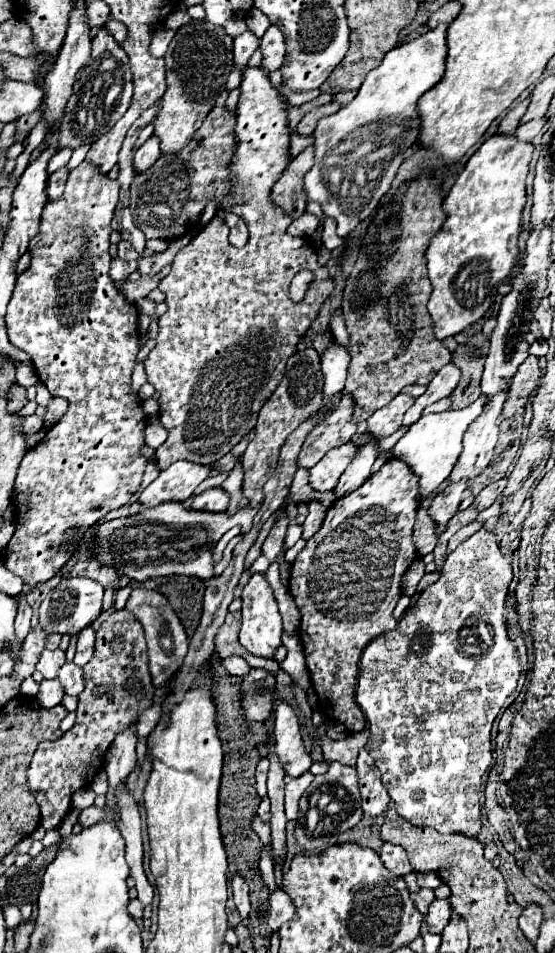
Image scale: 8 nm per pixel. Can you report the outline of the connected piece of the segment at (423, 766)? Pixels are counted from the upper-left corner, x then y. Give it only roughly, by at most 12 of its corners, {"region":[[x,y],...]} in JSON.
{"region":[[482,527],[362,653],[366,751],[412,825],[476,837],[520,663]]}

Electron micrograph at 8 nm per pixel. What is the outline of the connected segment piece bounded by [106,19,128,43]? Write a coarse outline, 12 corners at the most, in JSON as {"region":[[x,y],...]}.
{"region":[[114,19],[106,23],[118,43],[126,39],[126,27]]}

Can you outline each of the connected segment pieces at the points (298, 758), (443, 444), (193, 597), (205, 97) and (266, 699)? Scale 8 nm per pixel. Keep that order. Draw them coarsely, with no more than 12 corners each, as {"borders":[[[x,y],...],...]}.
{"borders":[[[280,703],[274,729],[276,753],[286,775],[300,777],[312,757],[298,715]],[[482,413],[424,415],[394,445],[420,477],[420,501],[448,479]],[[170,577],[158,589],[194,635],[204,581]],[[180,27],[166,53],[162,155],[180,153],[234,69],[232,37]],[[264,669],[242,677],[246,721],[266,721],[276,679]]]}

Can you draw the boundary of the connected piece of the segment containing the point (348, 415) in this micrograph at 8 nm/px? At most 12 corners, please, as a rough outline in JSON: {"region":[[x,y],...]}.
{"region":[[354,397],[306,437],[298,467],[314,467],[356,433]]}

